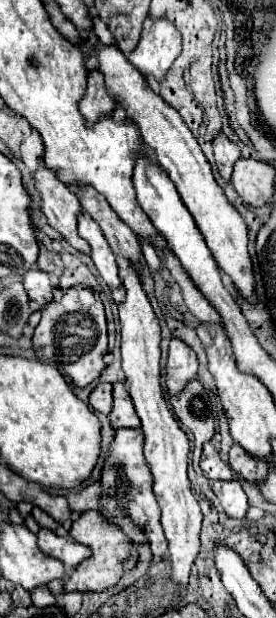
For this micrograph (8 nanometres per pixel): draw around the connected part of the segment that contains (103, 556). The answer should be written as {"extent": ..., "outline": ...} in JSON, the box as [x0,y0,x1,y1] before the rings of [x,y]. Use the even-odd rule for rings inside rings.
{"extent":[63,511,137,593],"outline":[[[89,511],[89,513],[83,513],[69,529],[69,535],[73,541],[81,543],[81,545],[87,545],[91,549],[91,557],[83,559],[75,571],[69,575],[69,579],[65,579],[63,583],[63,593],[69,593],[69,591],[103,591],[111,585],[115,585],[119,581],[119,577],[133,569],[133,565],[137,563],[137,551],[133,549],[131,541],[115,527],[115,525],[109,525],[97,511]]]}

